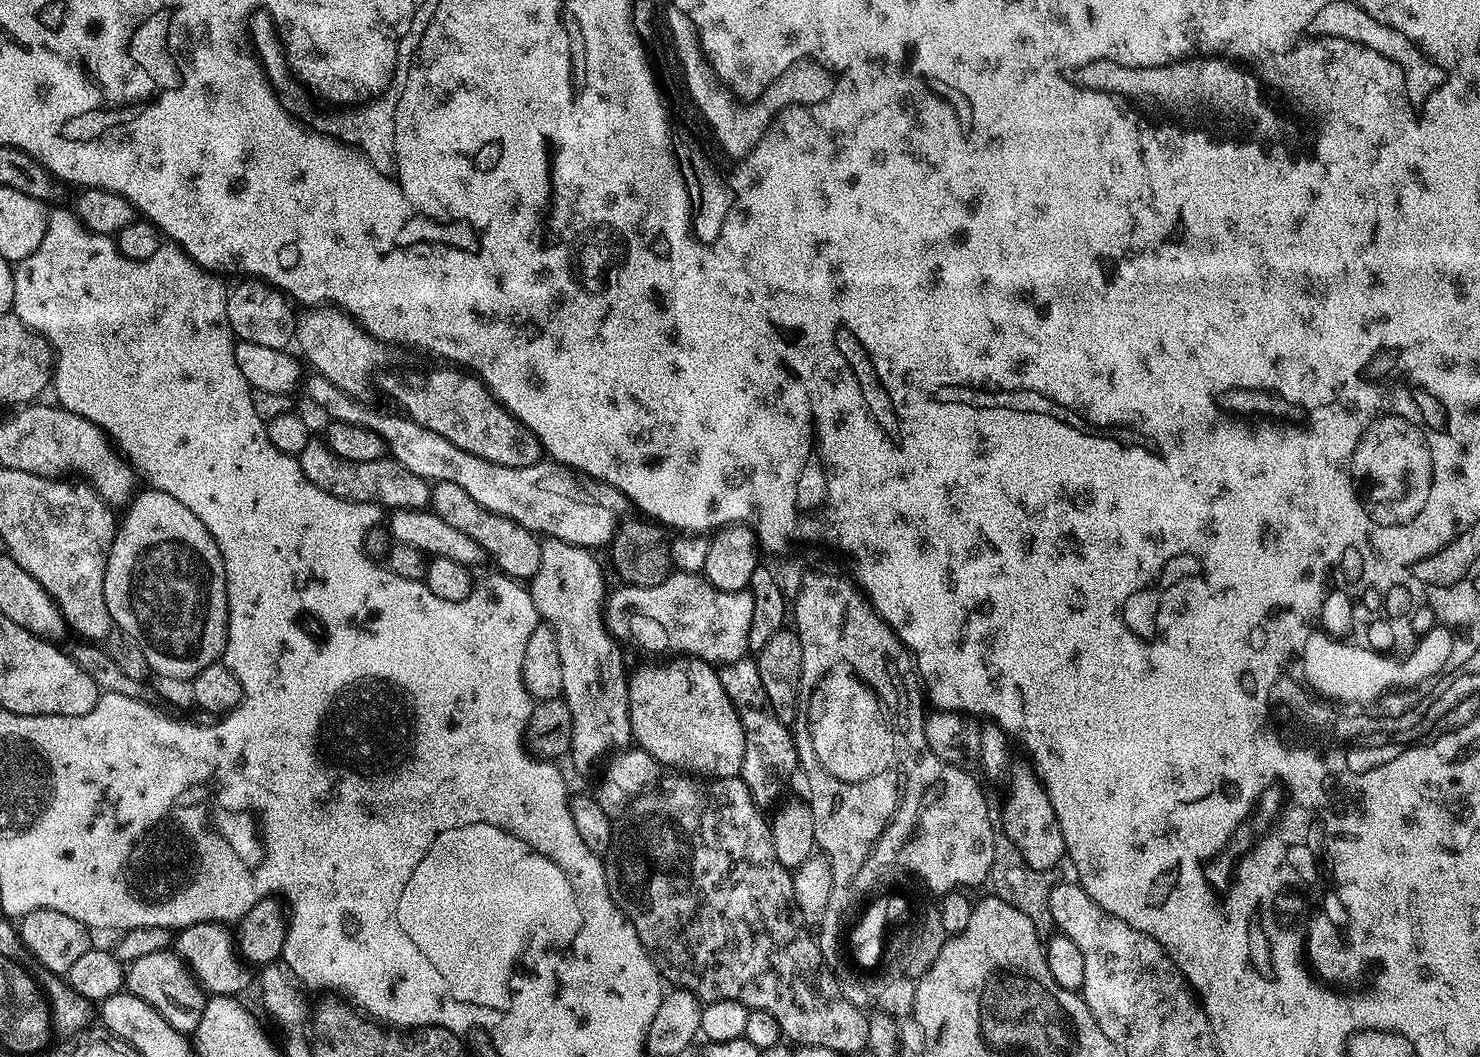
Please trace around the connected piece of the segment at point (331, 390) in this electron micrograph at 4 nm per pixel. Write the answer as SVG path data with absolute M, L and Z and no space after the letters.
M317 372L310 373L305 377L302 388L305 388L309 398L320 408L322 408L333 421L350 422L351 425L362 426L363 428L374 430L383 438L387 453L412 474L418 475L429 483L446 483L462 487L474 502L478 502L484 509L490 510L502 517L508 517L514 522L518 522L524 529L529 529L536 535L558 541L570 542L571 545L578 545L579 548L596 550L596 547L609 545L612 536L616 532L616 527L621 518L625 515L624 510L629 507L628 500L617 490L616 487L600 480L592 480L576 473L571 468L565 467L553 460L541 460L538 463L524 467L498 466L485 459L478 458L474 454L469 454L466 450L461 450L455 446L454 442L449 442L440 434L427 430L424 426L409 419L400 412L386 412L380 410L366 401L363 397L342 390L336 386L330 378L326 378Z

